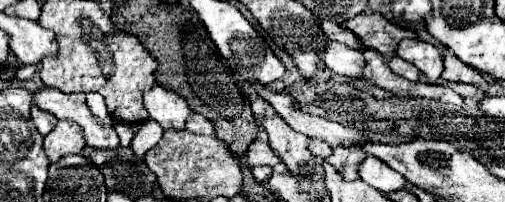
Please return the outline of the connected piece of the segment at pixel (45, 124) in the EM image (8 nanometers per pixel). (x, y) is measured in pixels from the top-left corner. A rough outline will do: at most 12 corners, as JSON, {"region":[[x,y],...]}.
{"region":[[32,107],[32,121],[42,137],[58,123],[38,107]]}

